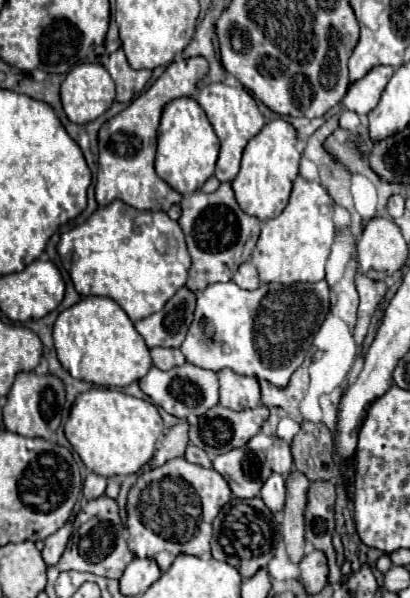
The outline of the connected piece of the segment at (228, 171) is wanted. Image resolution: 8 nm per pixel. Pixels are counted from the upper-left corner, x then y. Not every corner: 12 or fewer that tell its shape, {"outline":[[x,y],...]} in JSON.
{"outline":[[219,82],[193,98],[221,142],[215,176],[231,182],[265,126],[247,90]]}

